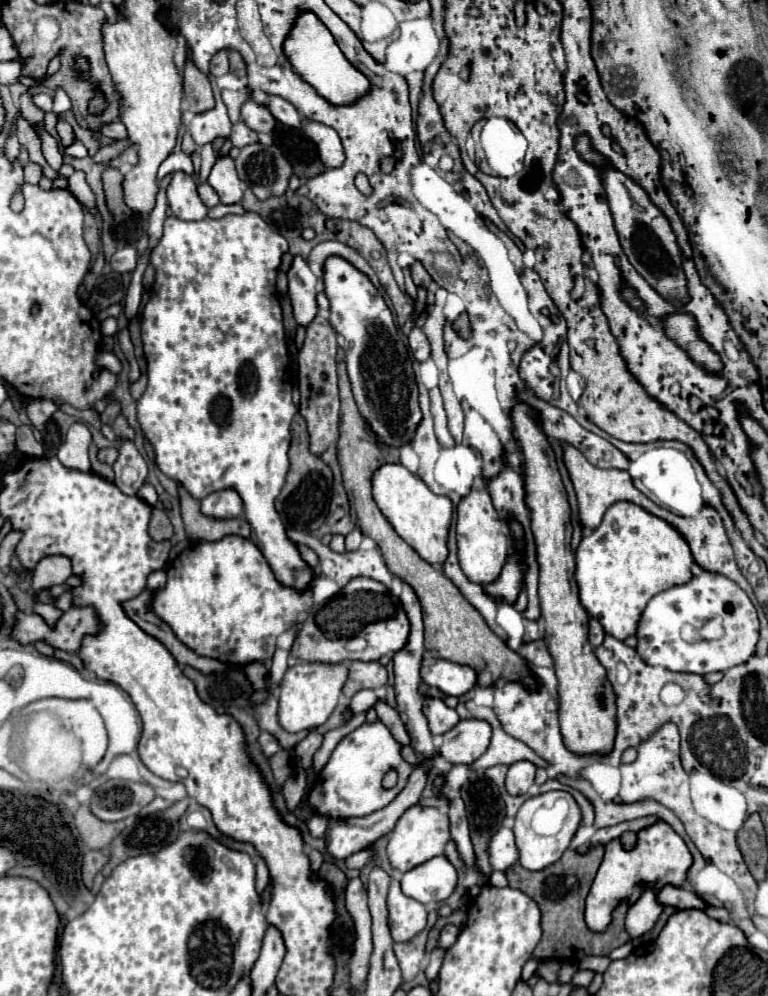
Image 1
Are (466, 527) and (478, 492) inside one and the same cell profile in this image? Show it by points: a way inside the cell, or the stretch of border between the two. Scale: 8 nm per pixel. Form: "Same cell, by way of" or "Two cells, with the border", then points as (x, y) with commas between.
Same cell, by way of (475, 510)

